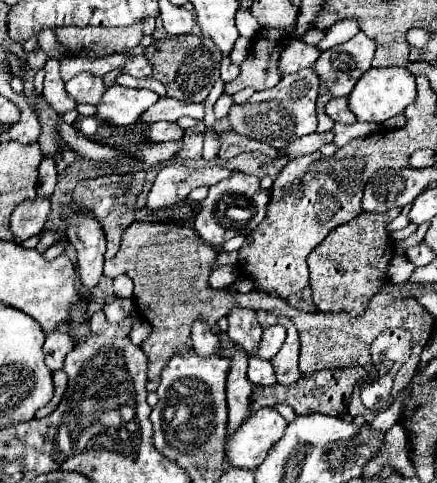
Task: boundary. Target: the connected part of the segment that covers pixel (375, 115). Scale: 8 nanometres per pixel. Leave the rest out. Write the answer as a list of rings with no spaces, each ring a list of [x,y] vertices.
[[[387,67],[387,69],[369,69],[353,87],[349,95],[349,109],[357,115],[359,121],[383,123],[405,111],[417,97],[415,77],[405,67]]]

